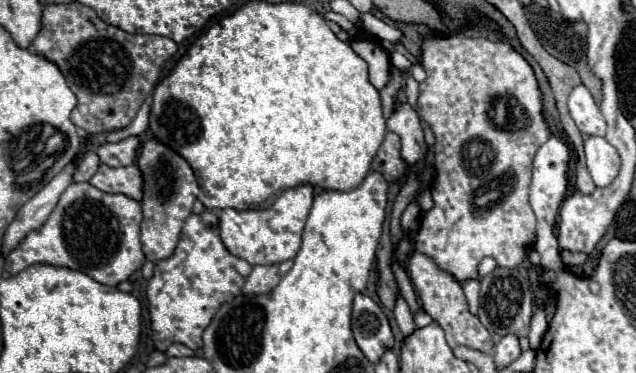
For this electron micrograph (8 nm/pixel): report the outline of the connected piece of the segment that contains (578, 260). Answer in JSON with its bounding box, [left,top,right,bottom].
[561,250,588,266]

